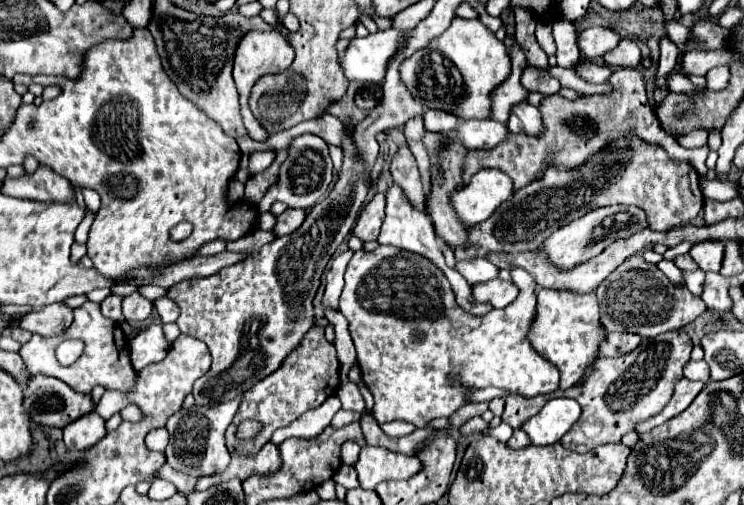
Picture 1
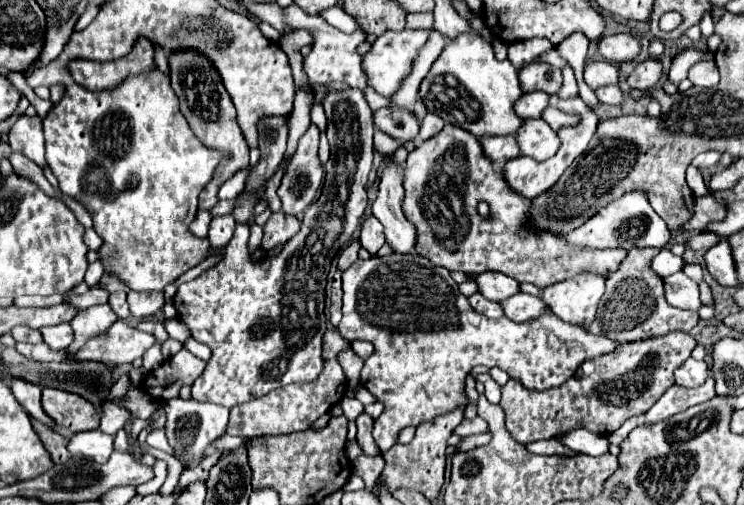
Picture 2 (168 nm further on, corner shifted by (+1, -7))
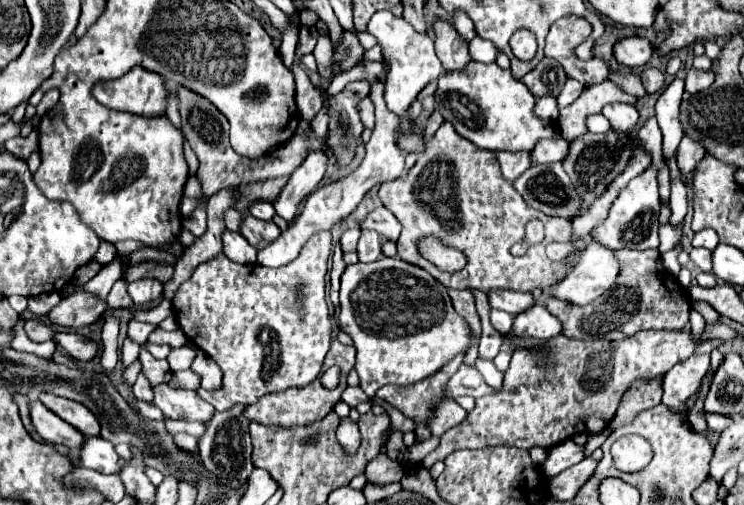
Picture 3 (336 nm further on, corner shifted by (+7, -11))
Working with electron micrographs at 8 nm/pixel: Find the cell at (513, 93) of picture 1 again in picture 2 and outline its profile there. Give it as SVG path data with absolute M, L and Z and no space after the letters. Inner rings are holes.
M536 91L536 93L526 93L520 101L518 107L514 107L518 111L518 115L522 115L524 119L540 119L542 111L548 107L548 99L550 95L546 95L544 91Z

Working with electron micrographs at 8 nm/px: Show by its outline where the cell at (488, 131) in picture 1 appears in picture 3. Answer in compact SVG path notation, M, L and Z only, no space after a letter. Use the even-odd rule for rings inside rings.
M494 151L494 155L496 155L498 163L500 163L500 169L502 169L504 179L508 179L510 183L520 173L524 173L530 167L530 155L528 155L528 151L516 151L516 153L510 153L510 151Z

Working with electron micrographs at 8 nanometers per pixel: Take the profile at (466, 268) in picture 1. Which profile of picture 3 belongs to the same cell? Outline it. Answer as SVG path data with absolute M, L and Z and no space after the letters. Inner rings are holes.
M488 291L488 301L490 301L490 307L502 309L510 315L518 315L520 311L534 305L532 295L522 291Z

